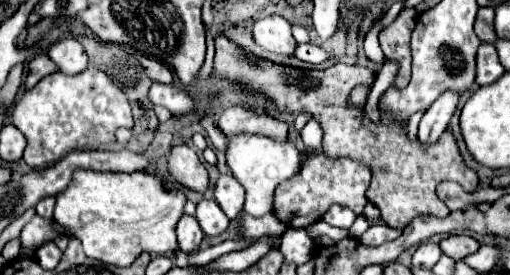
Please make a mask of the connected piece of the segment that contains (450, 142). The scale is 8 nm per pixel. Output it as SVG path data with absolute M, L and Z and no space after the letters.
M219 36L215 40L215 68L213 70L215 70L217 76L225 76L227 80L235 82L237 86L249 86L251 90L263 92L267 98L271 98L275 102L275 106L279 106L283 110L291 110L291 112L293 110L295 112L309 110L313 114L313 118L321 122L323 152L329 158L341 158L341 156L343 158L357 158L359 162L365 162L367 166L371 166L373 180L371 180L366 195L368 200L381 210L381 219L385 220L385 224L391 226L391 228L405 228L415 216L421 216L421 214L445 218L449 214L449 208L435 194L435 186L439 182L455 180L467 192L473 192L479 184L477 172L465 166L451 128L447 128L435 144L421 144L419 140L409 140L407 138L407 122L397 122L393 114L387 114L387 112L381 110L381 120L371 122L369 116L365 114L365 110L349 108L349 94L355 86L367 86L367 88L373 86L377 74L371 72L369 68L355 66L355 64L353 66L335 64L335 66L329 66L327 70L297 70L297 68L287 68L287 66L267 62L267 60L257 62L257 58L245 54L235 42L229 42L225 36Z

